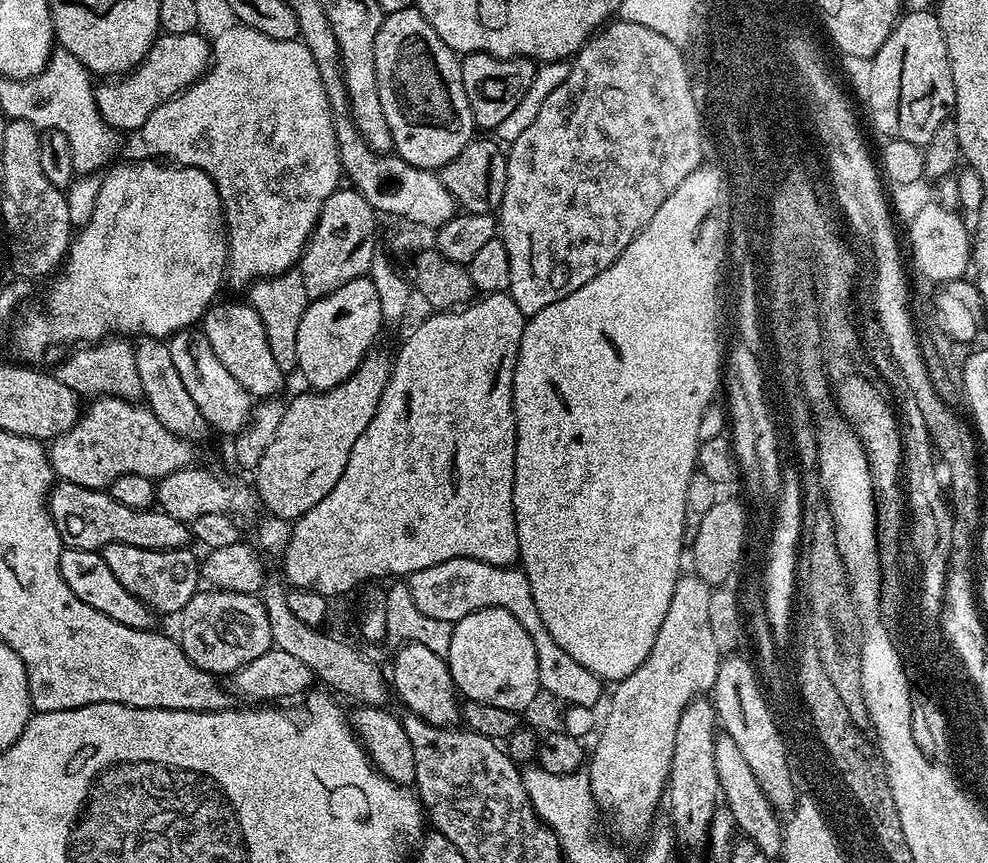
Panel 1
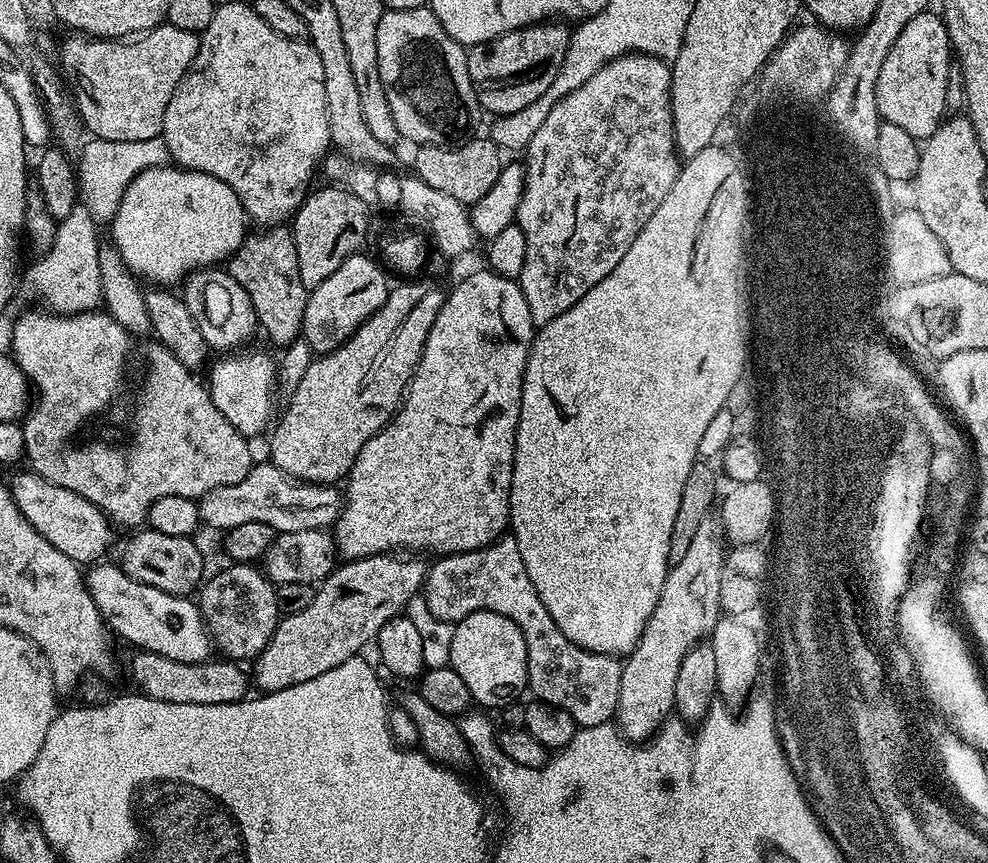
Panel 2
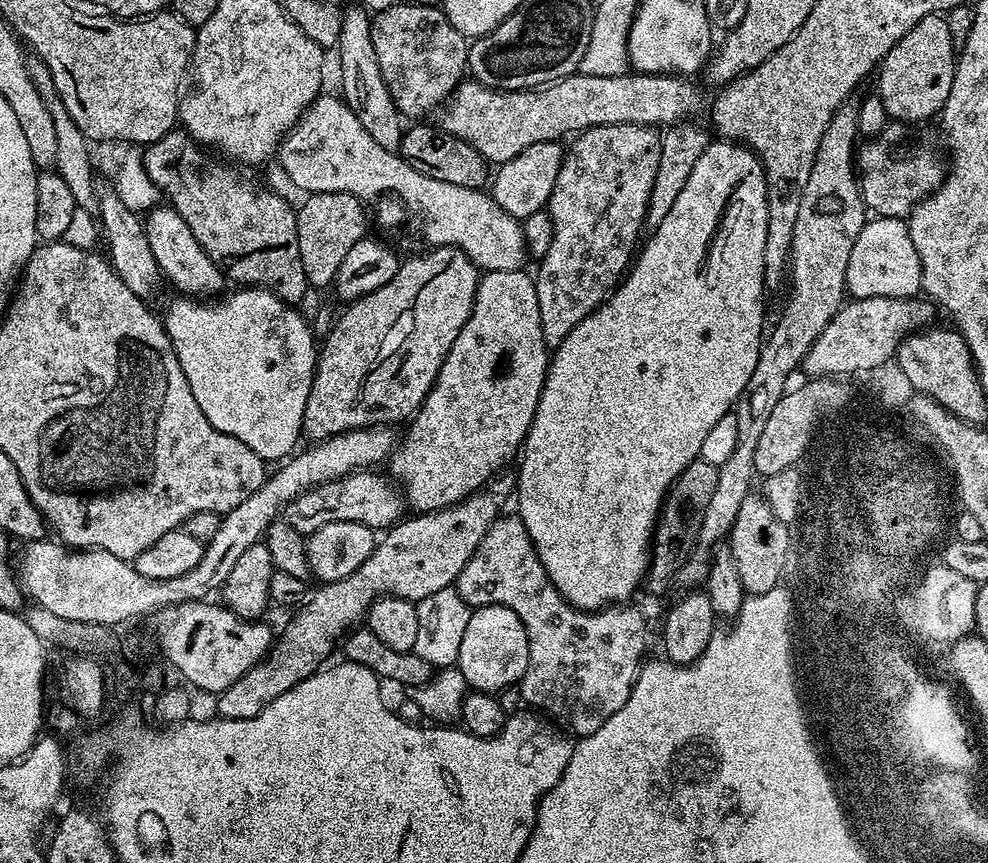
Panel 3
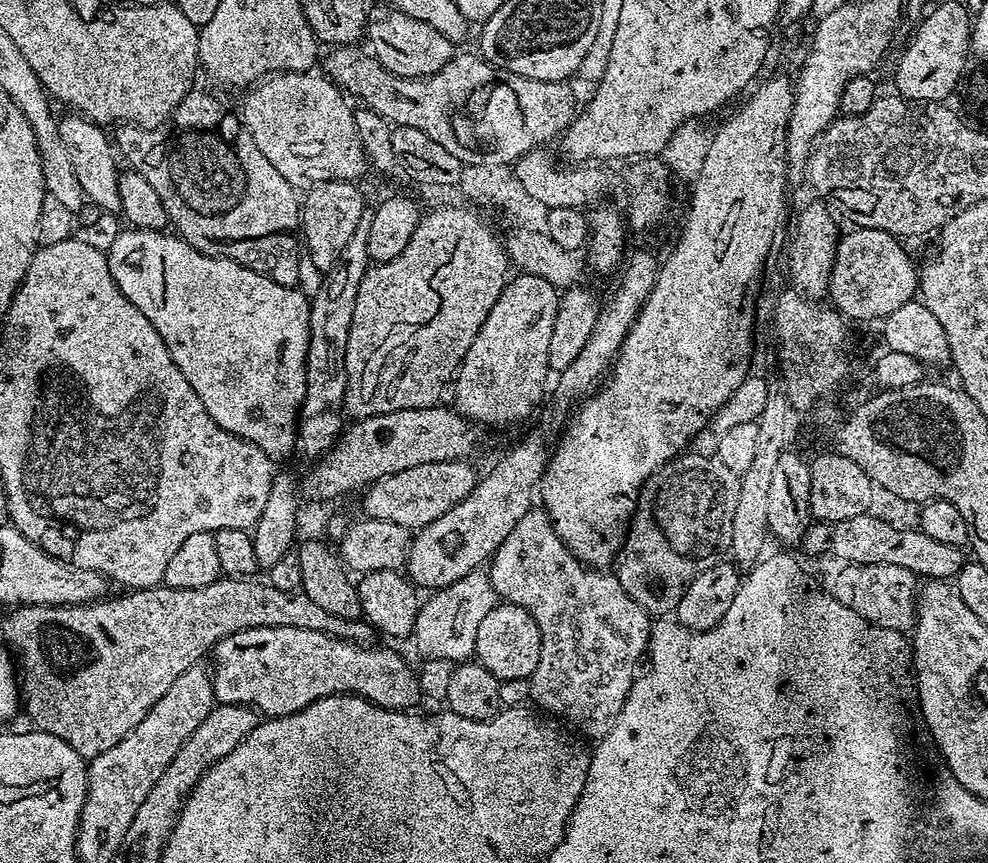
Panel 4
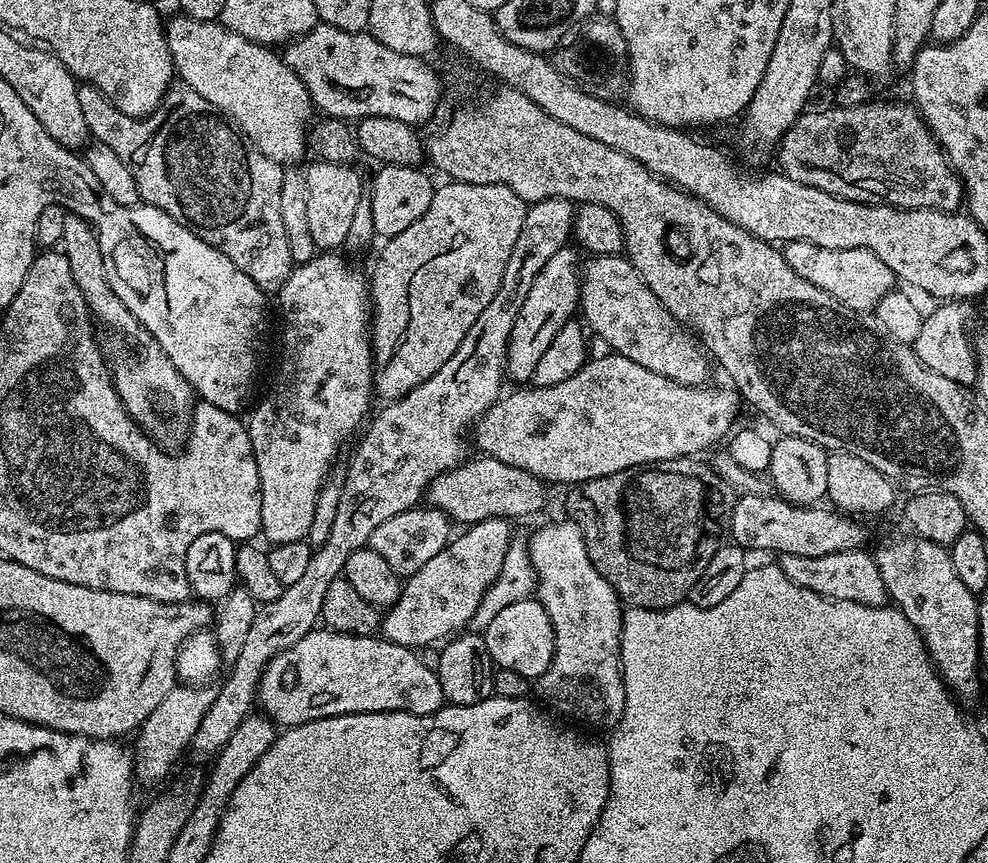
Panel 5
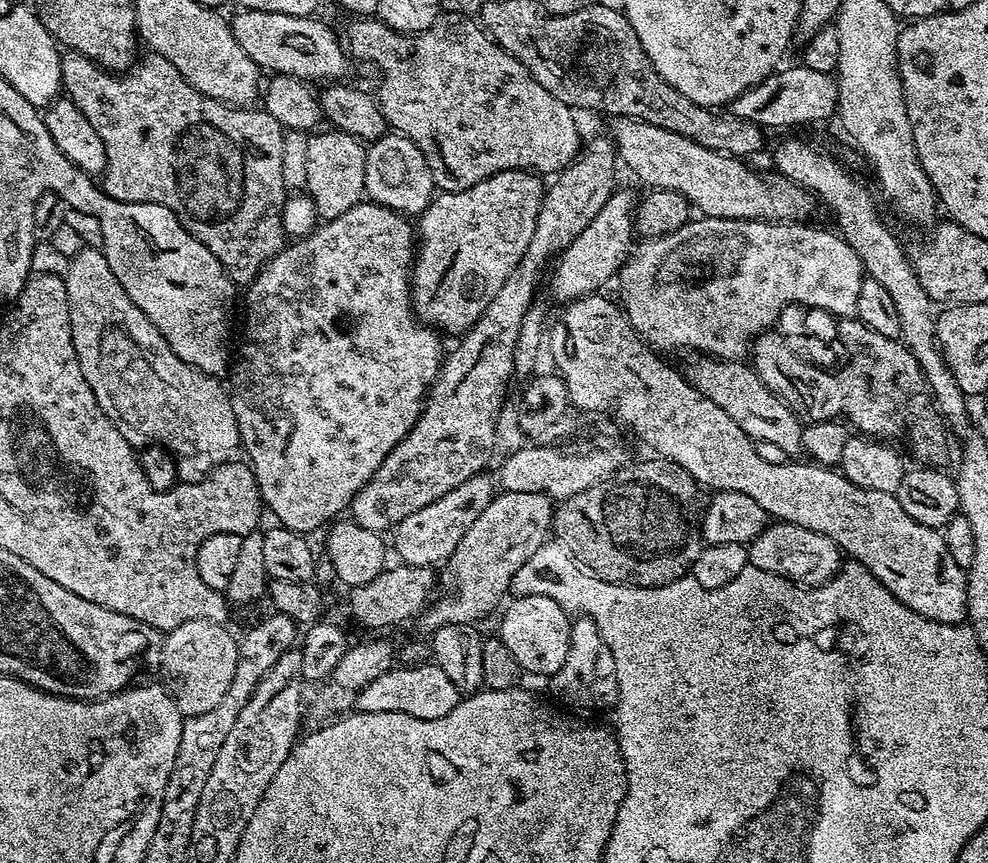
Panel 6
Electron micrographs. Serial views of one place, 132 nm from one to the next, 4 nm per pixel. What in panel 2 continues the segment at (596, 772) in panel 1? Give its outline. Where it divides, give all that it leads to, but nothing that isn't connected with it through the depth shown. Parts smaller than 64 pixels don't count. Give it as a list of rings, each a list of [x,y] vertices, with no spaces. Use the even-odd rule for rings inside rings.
[[[710,514],[702,518],[682,562],[669,567],[658,606],[654,606],[654,614],[650,614],[635,650],[622,664],[622,690],[618,694],[614,723],[629,742],[651,741],[675,709],[674,686],[682,658],[686,658],[694,645],[711,637],[722,615],[720,591],[725,555],[724,527]]]

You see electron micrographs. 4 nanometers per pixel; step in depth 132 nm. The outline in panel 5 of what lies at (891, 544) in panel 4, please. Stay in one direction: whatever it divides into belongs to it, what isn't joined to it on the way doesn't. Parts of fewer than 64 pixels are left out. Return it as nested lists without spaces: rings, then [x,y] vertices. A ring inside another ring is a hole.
[[[747,493],[736,501],[728,532],[731,539],[745,550],[753,548],[756,552],[781,552],[789,558],[798,555],[817,557],[863,549],[868,532],[856,520],[859,519],[841,514],[828,506],[801,506],[789,504],[776,494]]]

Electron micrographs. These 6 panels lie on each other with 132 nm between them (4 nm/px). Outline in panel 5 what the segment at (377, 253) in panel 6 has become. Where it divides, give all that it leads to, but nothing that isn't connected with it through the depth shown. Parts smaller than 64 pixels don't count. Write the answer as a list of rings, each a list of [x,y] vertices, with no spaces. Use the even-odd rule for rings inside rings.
[[[332,250],[315,254],[305,264],[296,264],[291,274],[278,285],[276,308],[284,315],[284,325],[280,328],[280,344],[284,347],[280,352],[280,373],[272,389],[246,416],[250,446],[258,462],[262,494],[260,532],[268,539],[269,545],[298,542],[307,537],[310,522],[314,522],[314,506],[318,506],[320,487],[333,463],[332,451],[336,444],[346,443],[352,431],[365,423],[369,415],[368,407],[374,401],[370,284],[365,277],[363,280],[354,269],[348,268],[342,257],[336,255],[340,254]]]

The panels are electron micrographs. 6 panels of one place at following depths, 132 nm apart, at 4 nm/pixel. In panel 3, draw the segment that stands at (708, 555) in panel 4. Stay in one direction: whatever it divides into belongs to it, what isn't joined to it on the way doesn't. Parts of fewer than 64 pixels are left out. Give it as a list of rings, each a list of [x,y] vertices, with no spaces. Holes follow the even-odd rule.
[[[697,458],[688,463],[686,470],[678,474],[678,478],[665,492],[646,573],[646,588],[654,595],[662,595],[671,586],[672,580],[674,584],[682,566],[697,547],[702,518],[706,518],[706,506],[710,506],[714,486],[718,486],[718,468]]]

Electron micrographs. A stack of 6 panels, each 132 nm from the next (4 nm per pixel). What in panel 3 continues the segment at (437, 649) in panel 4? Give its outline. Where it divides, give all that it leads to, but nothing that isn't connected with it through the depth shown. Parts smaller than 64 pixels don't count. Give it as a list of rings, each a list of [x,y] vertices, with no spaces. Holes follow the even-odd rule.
[[[450,587],[438,590],[438,594],[430,594],[430,598],[422,598],[416,604],[416,613],[418,642],[414,642],[412,651],[418,654],[418,658],[426,658],[426,662],[439,671],[426,683],[407,689],[406,696],[421,708],[424,717],[433,725],[452,726],[459,721],[462,702],[470,691],[459,667],[453,665],[456,664],[458,649],[462,647],[462,634],[466,630],[466,622],[470,622],[473,609],[457,594],[455,587]]]

